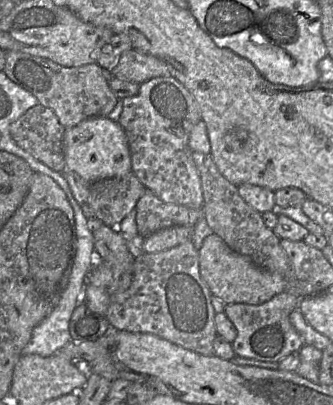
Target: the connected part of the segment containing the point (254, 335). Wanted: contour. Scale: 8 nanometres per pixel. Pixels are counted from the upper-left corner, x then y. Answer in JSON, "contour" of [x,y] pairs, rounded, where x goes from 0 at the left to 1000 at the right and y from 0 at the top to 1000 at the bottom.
{"contour":[[[850,719],[775,753],[736,748],[679,753],[673,773],[712,820],[706,840],[694,847],[706,877],[781,891],[838,894],[871,872],[898,867],[916,849],[871,798],[868,778],[895,760],[901,738],[889,726]]]}

